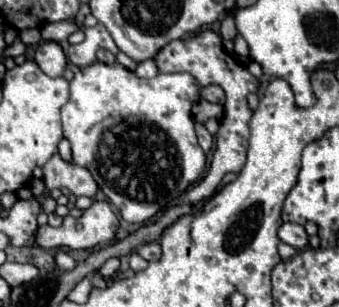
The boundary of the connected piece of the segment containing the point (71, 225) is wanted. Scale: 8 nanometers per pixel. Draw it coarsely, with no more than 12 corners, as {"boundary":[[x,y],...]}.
{"boundary":[[94,202],[60,228],[38,228],[44,250],[90,250],[114,240],[118,218]]}

